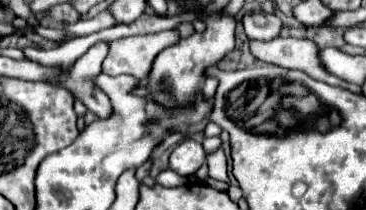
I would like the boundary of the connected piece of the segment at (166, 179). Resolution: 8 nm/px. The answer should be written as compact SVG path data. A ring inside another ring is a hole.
M163 170L163 172L157 176L157 182L163 184L163 186L173 188L173 186L183 186L183 184L187 184L187 178L175 174L173 170Z

